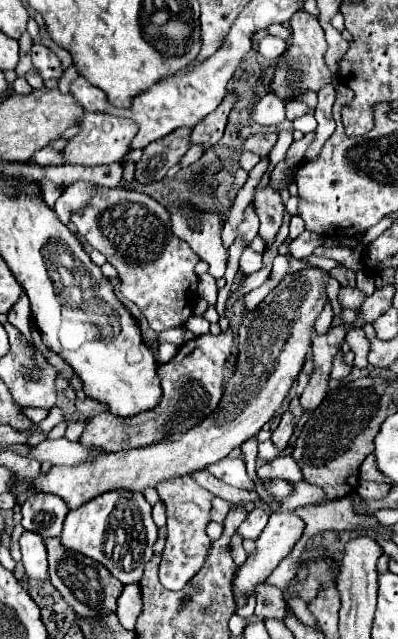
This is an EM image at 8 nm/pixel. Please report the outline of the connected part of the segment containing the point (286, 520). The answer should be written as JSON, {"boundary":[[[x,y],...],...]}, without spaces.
{"boundary":[[[292,491],[292,495],[288,495],[288,499],[280,501],[280,511],[272,513],[270,519],[268,519],[268,525],[264,527],[264,531],[260,533],[260,537],[256,539],[256,549],[254,553],[248,555],[246,563],[238,567],[236,575],[234,575],[234,599],[238,597],[248,597],[254,593],[256,585],[260,585],[262,581],[266,581],[266,577],[278,567],[278,563],[290,553],[290,549],[294,547],[294,543],[302,537],[302,531],[304,531],[304,523],[302,519],[294,513],[296,509],[296,491]]]}

